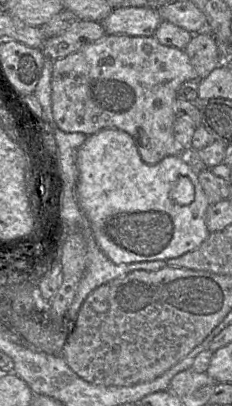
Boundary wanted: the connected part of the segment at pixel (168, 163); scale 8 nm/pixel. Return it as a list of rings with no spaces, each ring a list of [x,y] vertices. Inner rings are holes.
[[[105,128],[90,136],[77,153],[77,200],[89,220],[102,252],[115,264],[179,257],[198,248],[210,232],[206,225],[209,202],[196,173],[182,155],[167,156],[155,165],[144,163],[134,139],[118,128]]]

